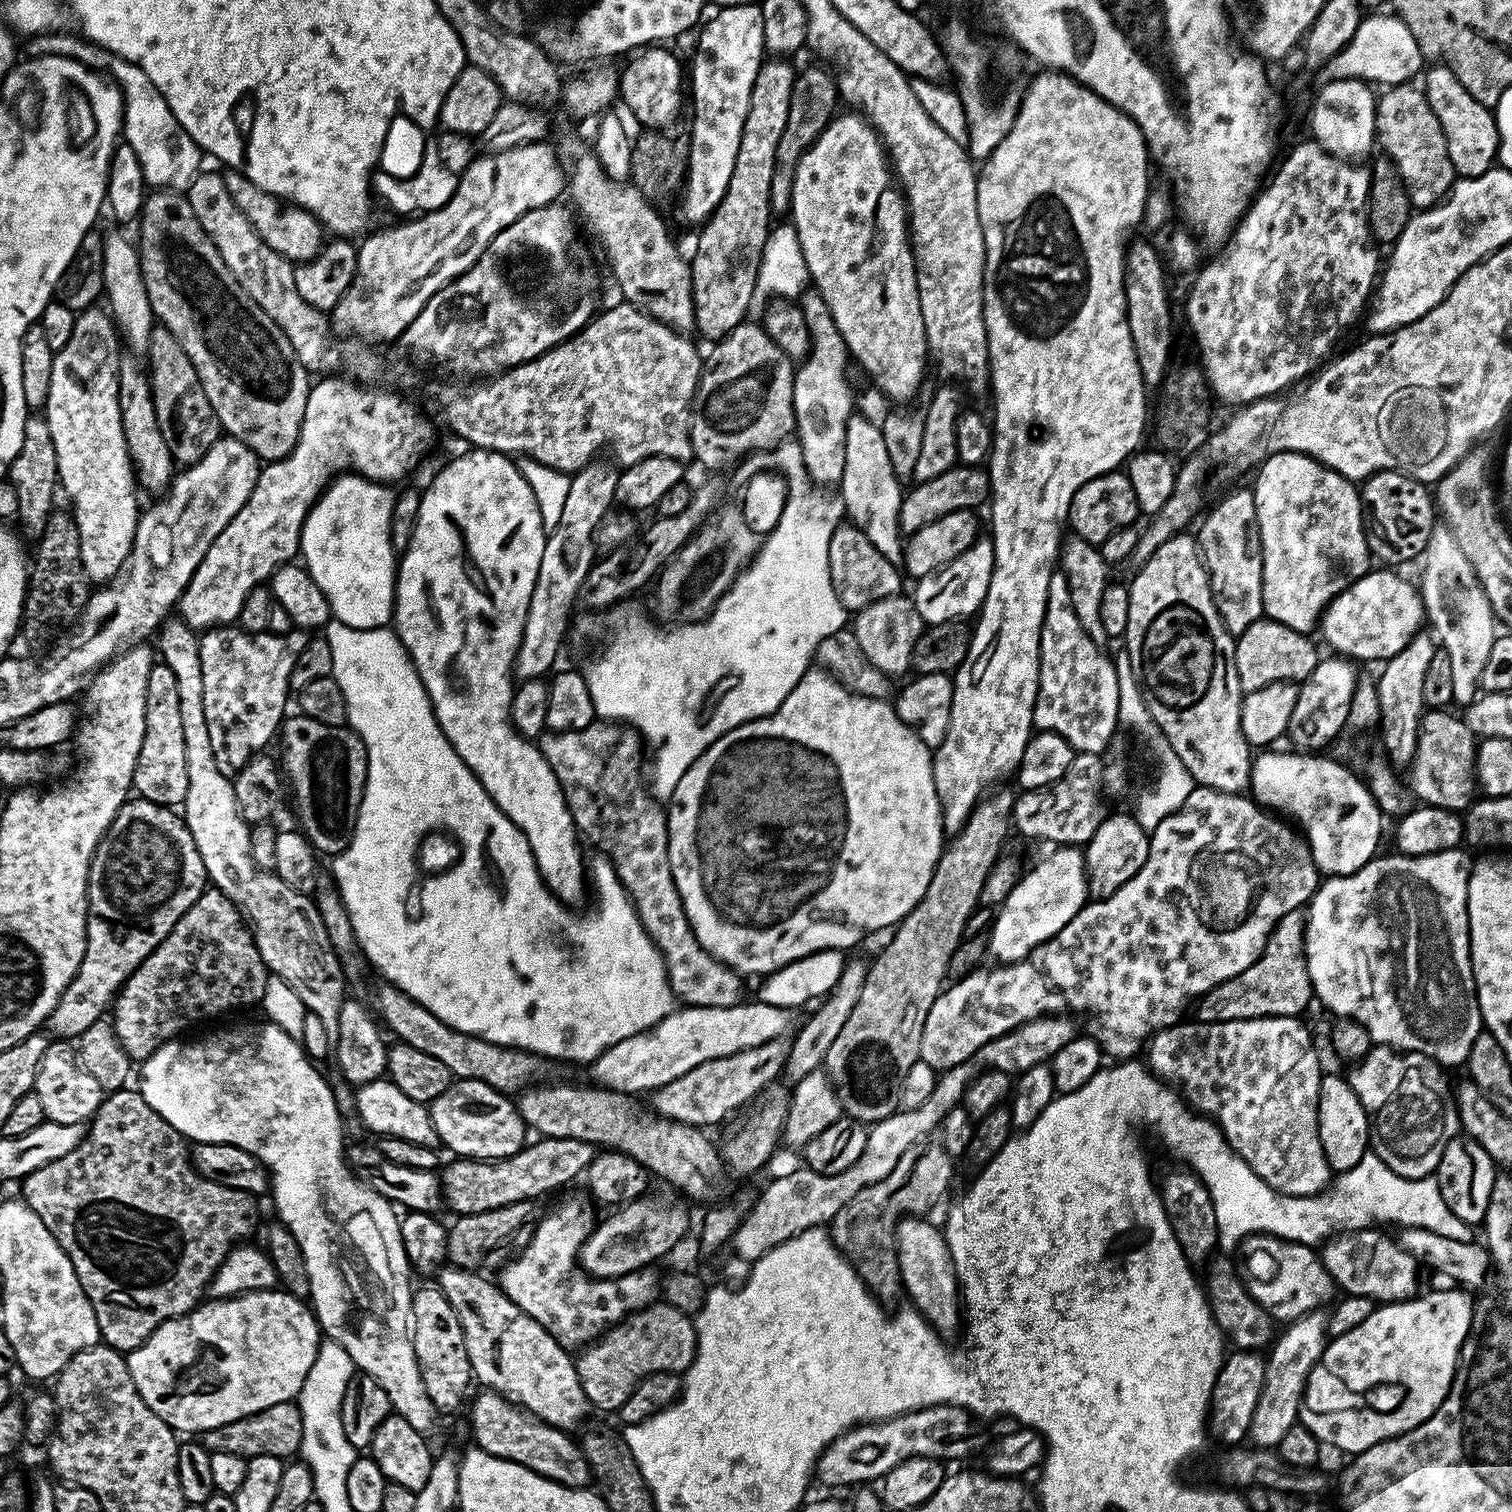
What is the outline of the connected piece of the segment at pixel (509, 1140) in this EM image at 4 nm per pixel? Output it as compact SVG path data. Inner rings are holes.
M456 1080L448 1087L446 1094L438 1094L438 1098L434 1098L430 1105L434 1130L438 1134L441 1145L445 1149L448 1147L450 1151L457 1152L454 1153L457 1157L469 1160L496 1161L517 1155L526 1144L524 1139L526 1125L520 1116L519 1107L508 1100L511 1099L505 1093L486 1086L486 1082Z

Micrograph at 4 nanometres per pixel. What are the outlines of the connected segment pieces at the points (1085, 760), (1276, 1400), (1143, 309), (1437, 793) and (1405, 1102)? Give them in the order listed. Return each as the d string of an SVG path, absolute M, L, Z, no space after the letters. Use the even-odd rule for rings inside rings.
M1077 752L1070 762L1070 770L1058 778L1049 788L1039 788L1029 792L1021 791L1012 807L1012 827L1018 833L1029 836L1032 840L1049 840L1052 846L1084 846L1090 838L1094 838L1094 830L1103 822L1106 809L1100 797L1100 787L1106 784L1106 764L1099 755Z
M1320 1310L1305 1313L1287 1328L1271 1345L1264 1370L1264 1386L1260 1391L1249 1428L1249 1439L1259 1449L1279 1447L1282 1438L1295 1427L1299 1417L1300 1401L1303 1400L1305 1382L1310 1370L1320 1360L1327 1347L1327 1315Z
M1133 239L1127 245L1124 253L1124 293L1126 294L1126 314L1130 326L1130 338L1134 342L1134 354L1138 358L1138 366L1142 370L1142 378L1149 389L1159 389L1164 383L1164 377L1168 375L1170 363L1168 358L1172 352L1172 304L1168 301L1168 280L1164 277L1166 264L1156 253L1152 244L1144 240Z
M1428 710L1420 719L1418 744L1412 763L1407 765L1407 787L1421 805L1445 808L1463 813L1477 799L1476 749L1478 737L1466 726L1459 715L1451 716L1448 710Z
M1373 1046L1364 1059L1355 1065L1352 1073L1347 1073L1349 1086L1358 1094L1362 1110L1366 1110L1368 1119L1368 1143L1371 1151L1381 1160L1389 1172L1398 1174L1401 1180L1423 1180L1436 1171L1438 1162L1442 1162L1442 1150L1461 1131L1456 1097L1453 1085L1448 1084L1448 1076L1443 1067L1426 1054L1417 1052L1397 1052L1394 1048Z

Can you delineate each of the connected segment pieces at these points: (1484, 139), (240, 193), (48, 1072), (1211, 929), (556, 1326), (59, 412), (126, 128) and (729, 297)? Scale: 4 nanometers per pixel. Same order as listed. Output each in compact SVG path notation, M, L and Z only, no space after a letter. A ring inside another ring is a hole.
M1429 68L1422 76L1422 91L1442 126L1442 134L1446 134L1450 162L1457 177L1467 178L1486 174L1497 163L1500 151L1499 130L1493 109L1482 106L1482 102L1472 97L1466 86L1462 86L1462 82L1458 82L1458 78L1448 68Z
M228 170L223 173L226 182L226 190L230 190L230 198L246 214L246 218L254 226L254 230L278 254L282 254L287 260L303 262L312 260L324 249L326 243L326 229L313 212L308 212L302 206L291 204L288 200L281 200L279 196L262 190L262 186L254 186L240 173L239 170Z
M68 1042L49 1043L46 1054L42 1054L42 1062L36 1071L34 1091L42 1101L45 1120L53 1120L55 1124L84 1124L91 1121L100 1109L100 1102L106 1093L98 1086L92 1075L80 1065L77 1049Z
M1196 786L1183 802L1181 808L1164 818L1149 835L1146 862L1142 866L1142 870L1138 870L1138 874L1134 874L1134 878L1130 878L1130 882L1120 886L1110 898L1092 900L1085 904L1082 910L1058 934L1050 937L1045 944L1039 944L1027 958L1019 960L1017 964L992 966L996 968L990 969L989 972L973 970L967 976L959 977L953 988L951 986L945 987L934 1002L934 1006L930 1006L930 1010L926 1014L920 1038L920 1059L925 1060L929 1066L937 1070L953 1068L972 1059L978 1049L986 1046L986 1042L1014 1030L1019 1024L1026 1023L1027 1020L1036 1020L1039 1016L1049 1014L1064 1014L1071 1012L1070 1010L1093 1014L1086 1030L1091 1037L1099 1042L1100 1049L1107 1057L1112 1056L1111 1059L1118 1062L1133 1059L1138 1054L1136 1052L1139 1048L1141 1051L1144 1041L1147 1041L1161 1029L1171 1027L1179 1019L1177 1013L1189 1003L1190 1006L1193 1001L1204 996L1212 988L1216 988L1232 977L1237 977L1243 970L1249 969L1261 956L1262 950L1265 949L1266 942L1269 940L1269 935L1281 917L1286 913L1301 909L1312 899L1322 880L1321 873L1318 872L1314 862L1313 852L1309 848L1307 839L1301 833L1284 824L1286 822L1283 819L1280 819L1281 821L1278 819L1280 818L1260 808L1256 801L1247 795L1219 792L1213 788Z
M587 1195L584 1196L564 1196L545 1216L543 1213L535 1227L531 1229L532 1237L525 1242L524 1249L501 1270L498 1278L499 1288L506 1297L524 1310L530 1318L534 1318L567 1350L583 1349L599 1340L609 1328L620 1323L625 1316L657 1303L658 1293L662 1288L661 1277L656 1277L657 1269L652 1266L640 1268L637 1272L625 1276L618 1276L614 1280L593 1278L581 1271L578 1267L580 1247L587 1242L588 1236L598 1223L598 1215L596 1216L595 1212L597 1209L593 1201Z
M93 306L77 315L70 342L66 342L66 346L55 353L54 370L50 370L50 394L42 409L54 440L58 484L62 492L64 488L65 494L72 499L70 508L80 535L82 566L86 566L89 581L96 586L115 580L125 571L136 527L142 515L142 504L136 501L136 470L132 467L126 434L122 430L122 414L118 410L118 366L122 355L122 340L111 315L101 308Z
M119 56L110 76L124 95L122 140L134 150L134 154L138 154L145 185L152 190L187 193L196 175L202 171L201 148L190 134L186 134L186 130L182 130L170 106L166 106L166 98L162 98L158 86L146 78L146 70L142 70L142 66Z
M768 58L760 65L758 78L754 78L754 90L750 94L750 110L742 126L742 142L738 142L738 158L734 158L734 174L730 174L730 186L726 186L726 194L722 194L722 202L718 202L712 217L704 221L699 229L701 232L696 240L696 253L690 256L695 331L701 332L708 342L723 340L730 334L730 330L745 323L747 316L744 315L749 315L750 312L760 259L770 231L770 178L774 178L778 138L782 138L782 130L786 126L786 114L790 111L790 90L797 74L797 69L791 68L784 60L787 59Z

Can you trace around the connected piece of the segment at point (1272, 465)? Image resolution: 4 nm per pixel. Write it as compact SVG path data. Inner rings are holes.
M1301 452L1274 454L1256 474L1252 493L1262 546L1264 616L1311 633L1328 603L1370 571L1360 493L1353 481Z

